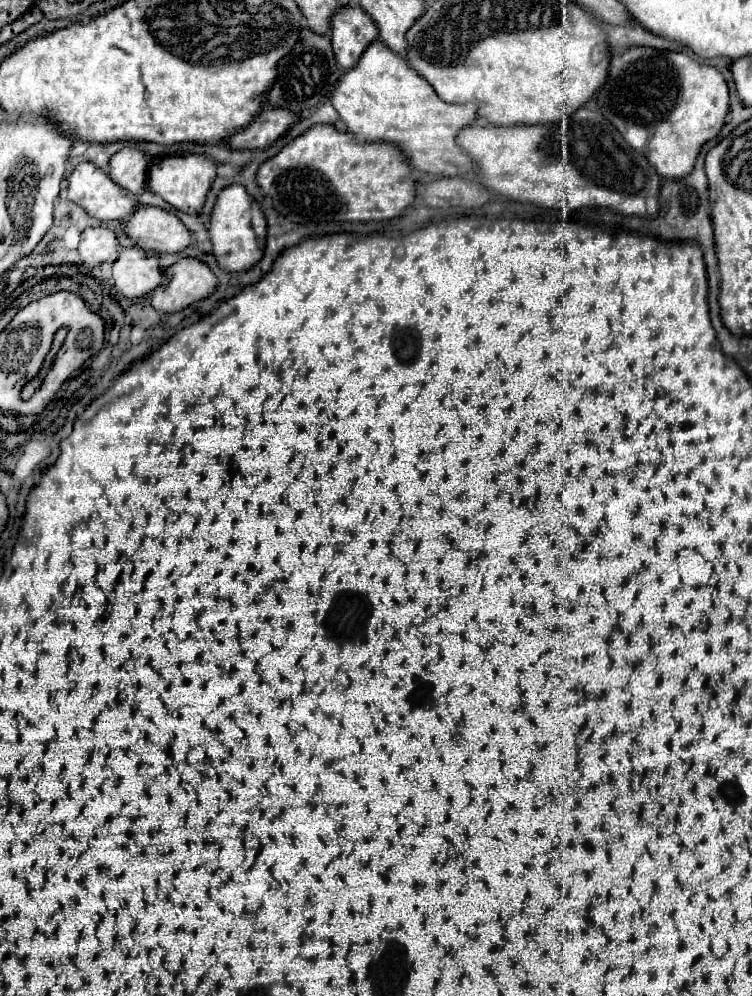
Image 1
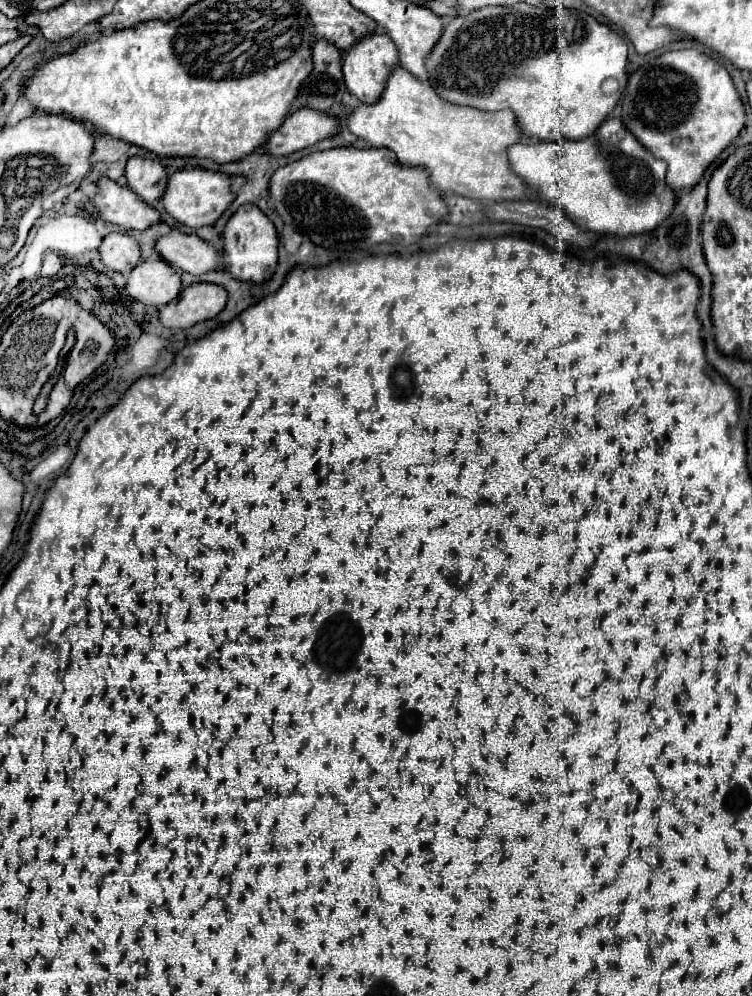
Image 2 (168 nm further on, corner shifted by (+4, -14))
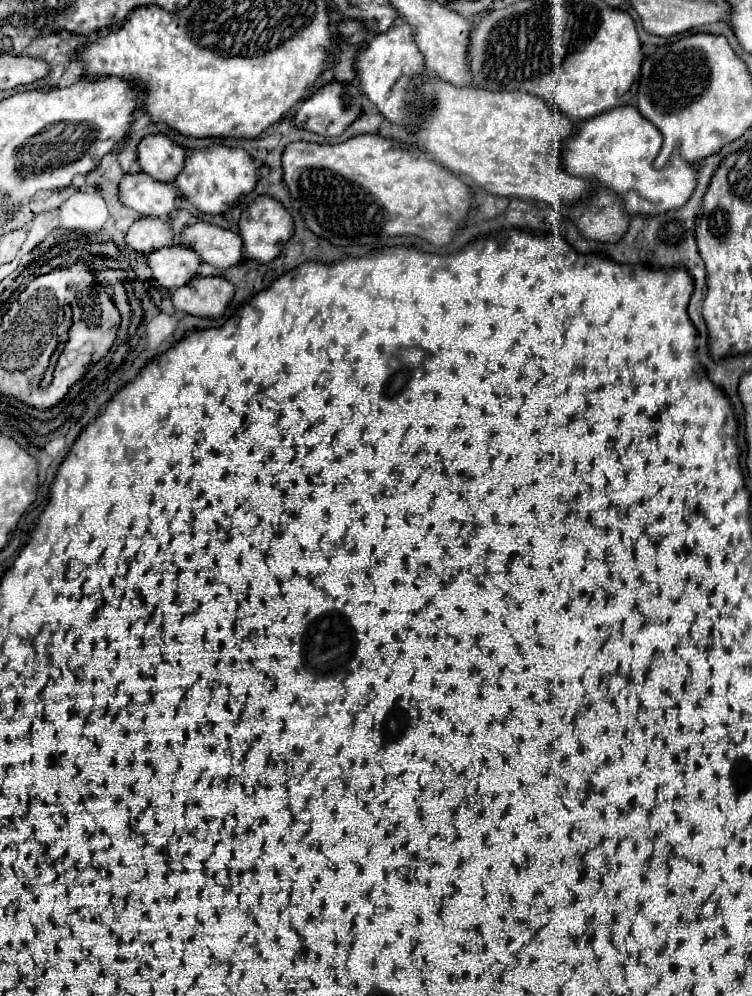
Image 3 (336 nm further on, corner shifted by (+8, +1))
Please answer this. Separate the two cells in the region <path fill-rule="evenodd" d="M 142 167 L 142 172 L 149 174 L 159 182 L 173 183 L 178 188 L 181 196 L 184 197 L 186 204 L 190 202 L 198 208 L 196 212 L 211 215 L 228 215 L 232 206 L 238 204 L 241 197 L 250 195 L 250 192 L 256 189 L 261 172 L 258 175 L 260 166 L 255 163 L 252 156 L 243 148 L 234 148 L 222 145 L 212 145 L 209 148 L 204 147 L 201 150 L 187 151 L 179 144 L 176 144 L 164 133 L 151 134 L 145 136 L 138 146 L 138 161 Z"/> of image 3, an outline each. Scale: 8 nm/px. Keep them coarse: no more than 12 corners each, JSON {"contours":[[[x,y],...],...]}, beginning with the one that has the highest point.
{"contours":[[[164,133],[138,146],[142,172],[174,183],[188,152]],[[243,148],[188,152],[173,184],[196,212],[228,215],[256,189]]]}

